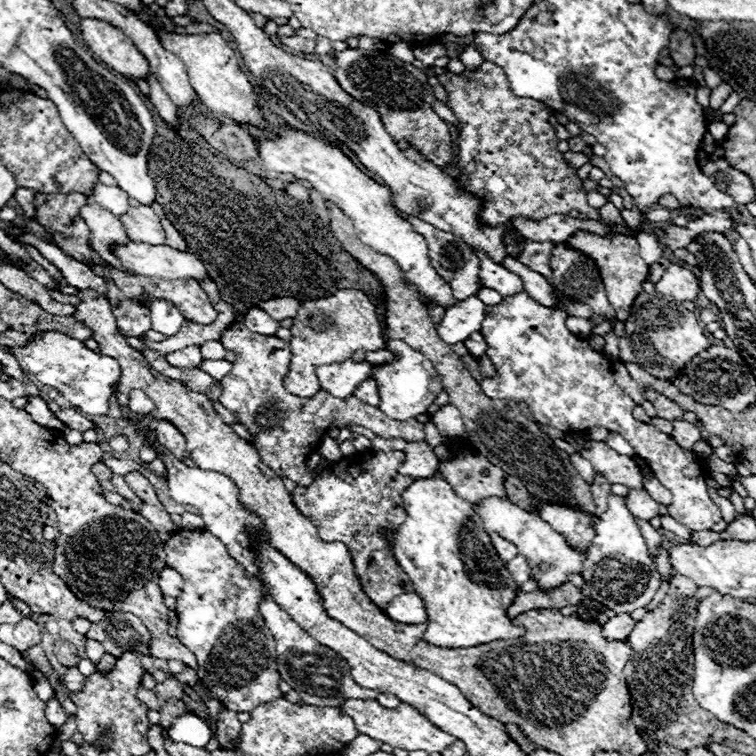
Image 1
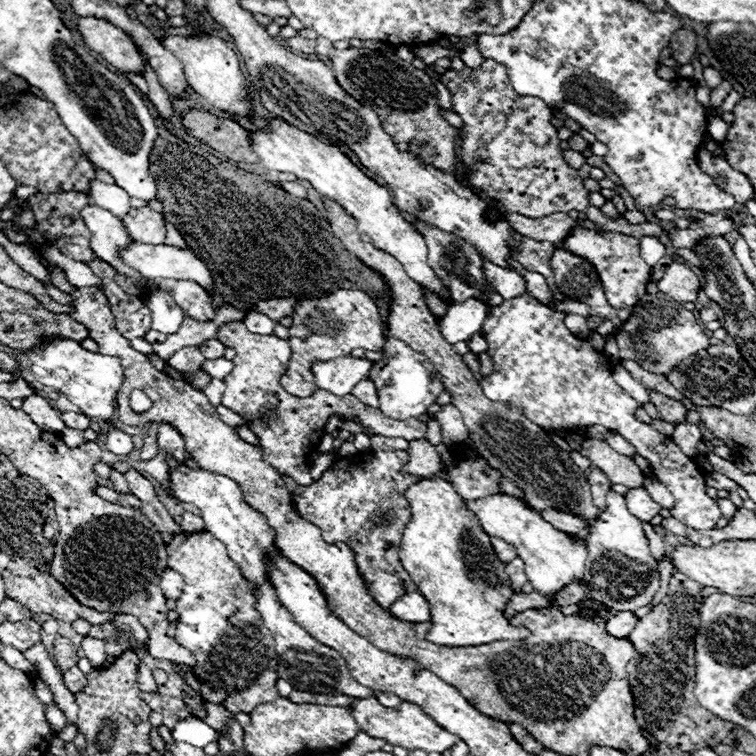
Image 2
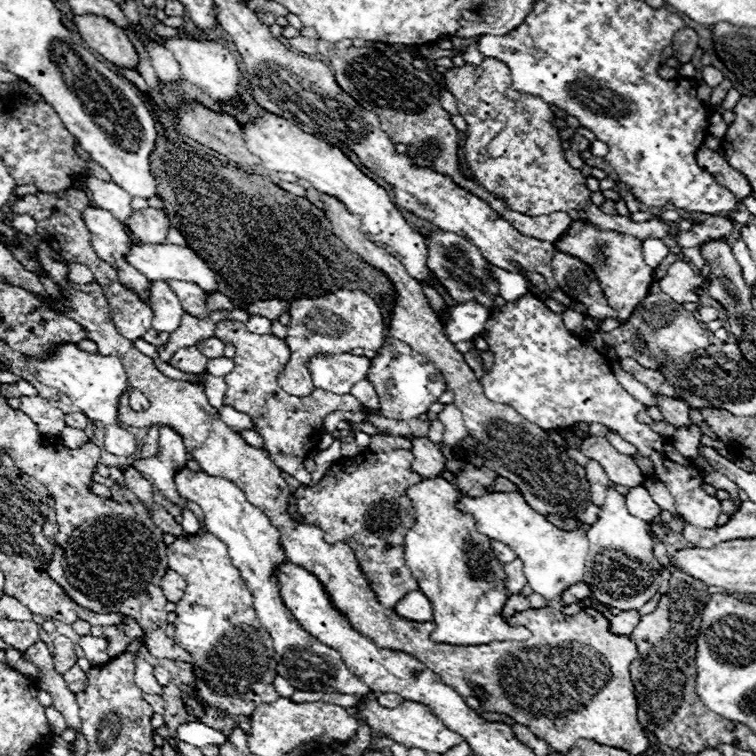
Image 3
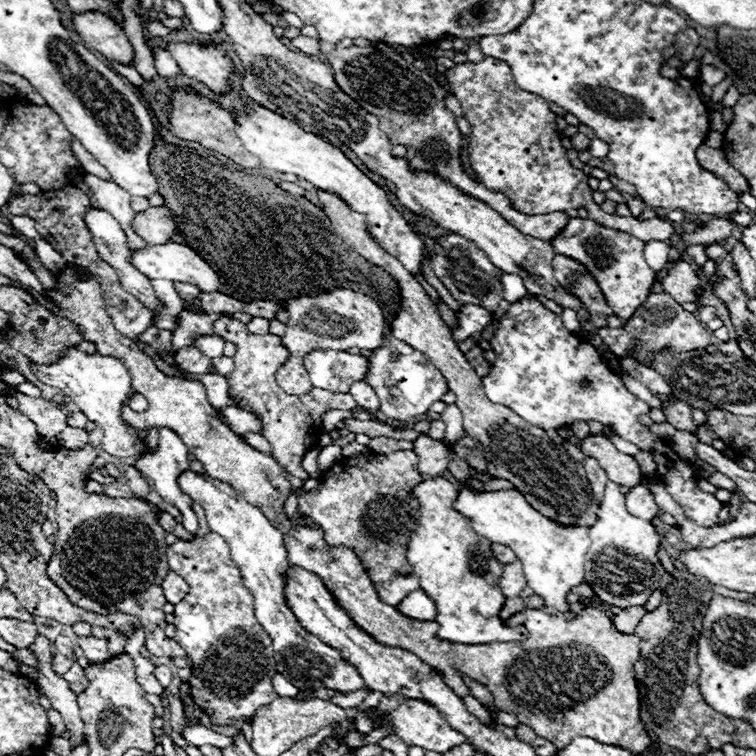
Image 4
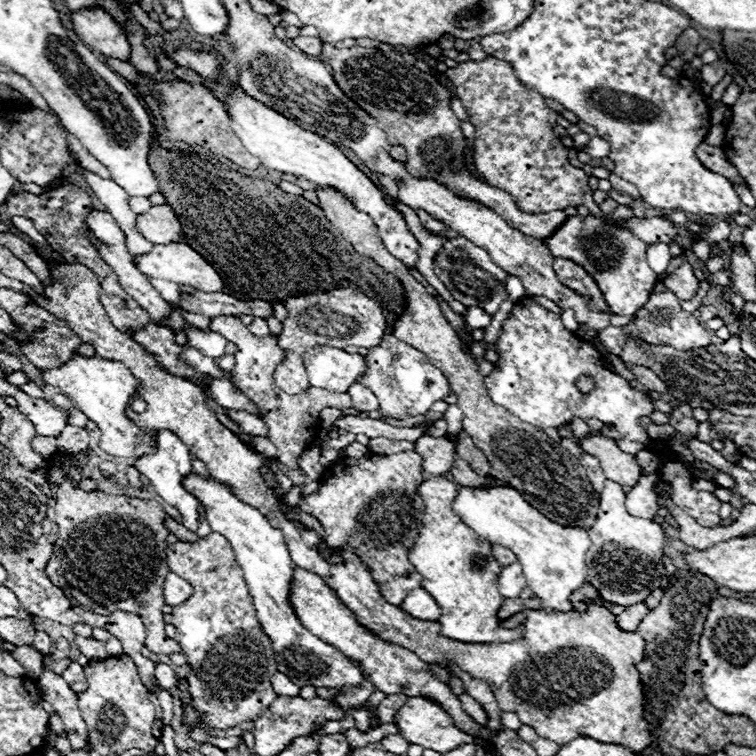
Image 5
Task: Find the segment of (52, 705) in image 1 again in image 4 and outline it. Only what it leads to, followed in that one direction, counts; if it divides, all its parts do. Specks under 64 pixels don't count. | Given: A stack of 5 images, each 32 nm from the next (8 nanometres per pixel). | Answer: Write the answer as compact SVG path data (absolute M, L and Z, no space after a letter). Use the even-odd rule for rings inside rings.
M54 708L48 710L48 720L50 720L50 726L52 726L52 734L58 734L58 736L60 736L60 734L66 730L62 716L60 716Z

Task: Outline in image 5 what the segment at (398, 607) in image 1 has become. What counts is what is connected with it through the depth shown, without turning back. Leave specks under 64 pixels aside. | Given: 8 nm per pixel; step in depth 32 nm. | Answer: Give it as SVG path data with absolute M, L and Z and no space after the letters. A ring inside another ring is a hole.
M424 588L410 592L406 596L406 600L400 604L400 608L418 620L438 620L440 618L440 608L438 608L436 600L430 598L424 592Z

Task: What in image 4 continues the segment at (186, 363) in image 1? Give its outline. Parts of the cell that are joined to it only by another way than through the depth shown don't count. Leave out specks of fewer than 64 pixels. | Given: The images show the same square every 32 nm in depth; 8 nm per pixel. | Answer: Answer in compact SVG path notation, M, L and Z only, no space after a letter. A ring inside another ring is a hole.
M186 346L186 348L178 350L176 356L174 356L174 362L182 370L192 372L192 374L206 374L206 372L210 372L210 358L202 356L194 346Z

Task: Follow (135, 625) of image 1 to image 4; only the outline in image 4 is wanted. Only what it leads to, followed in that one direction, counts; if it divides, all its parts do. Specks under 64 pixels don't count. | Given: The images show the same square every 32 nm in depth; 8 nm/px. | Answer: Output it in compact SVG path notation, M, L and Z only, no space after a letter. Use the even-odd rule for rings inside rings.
M92 628L92 636L94 638L104 638L108 642L108 654L110 656L118 656L118 654L124 652L126 638L122 634L118 634L116 630L110 630L110 628Z

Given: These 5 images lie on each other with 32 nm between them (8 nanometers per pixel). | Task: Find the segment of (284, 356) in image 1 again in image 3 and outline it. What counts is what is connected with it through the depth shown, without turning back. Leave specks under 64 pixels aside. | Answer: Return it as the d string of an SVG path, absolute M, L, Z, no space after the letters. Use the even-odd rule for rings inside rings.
M224 320L216 326L216 336L224 342L224 344L232 344L236 348L236 356L234 356L234 364L236 368L224 378L226 380L226 398L224 402L228 406L232 406L238 412L246 412L256 426L256 432L264 438L264 452L268 454L270 460L274 460L274 464L294 476L302 486L310 484L310 472L304 466L306 456L318 446L322 432L324 432L324 418L330 412L362 412L366 414L366 420L374 426L378 426L380 430L384 430L388 436L414 436L414 438L422 438L428 434L428 422L424 420L390 420L386 416L382 416L378 410L368 410L364 408L352 394L346 396L334 396L330 392L322 392L322 390L314 390L310 396L306 398L298 398L298 396L290 396L286 392L282 392L282 388L278 386L278 374L284 370L288 358L290 358L290 348L286 348L286 342L274 334L252 334L246 330L244 322L236 322L236 320Z

